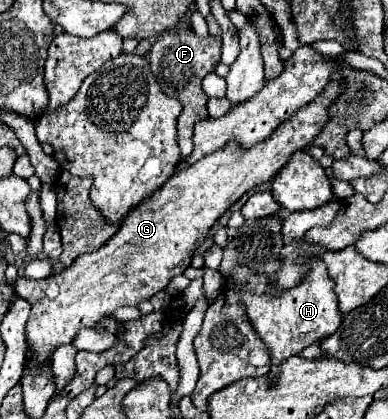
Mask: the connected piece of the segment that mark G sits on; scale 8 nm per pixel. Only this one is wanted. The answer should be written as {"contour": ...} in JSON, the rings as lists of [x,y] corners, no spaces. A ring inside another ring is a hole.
{"contour":[[[334,74],[334,82],[328,84],[324,94],[280,124],[272,138],[252,146],[250,150],[228,144],[226,148],[176,172],[172,180],[142,202],[140,208],[130,212],[116,236],[100,250],[78,256],[72,266],[44,280],[18,276],[16,292],[32,306],[32,314],[26,322],[26,352],[30,358],[26,358],[24,366],[48,366],[54,350],[62,344],[70,344],[82,328],[98,328],[102,318],[110,318],[110,312],[122,306],[140,306],[156,292],[164,290],[174,276],[182,274],[216,218],[244,192],[256,184],[272,180],[296,150],[306,148],[310,140],[314,140],[328,120],[328,104],[340,94],[340,80],[342,76]]]}

